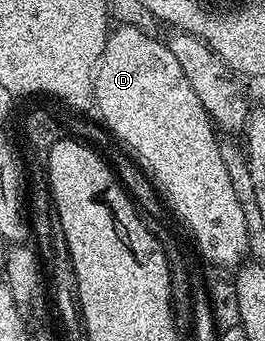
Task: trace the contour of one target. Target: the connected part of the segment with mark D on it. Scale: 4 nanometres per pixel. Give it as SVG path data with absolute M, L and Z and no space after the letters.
M120 25L108 34L107 44L95 67L94 106L99 106L102 126L108 132L111 130L132 151L130 154L137 160L140 170L151 180L170 214L175 214L191 230L200 253L209 262L216 263L219 266L216 268L238 268L248 254L247 222L241 213L241 204L233 194L229 173L221 161L220 140L215 139L216 128L205 113L201 101L197 101L193 85L189 85L185 73L181 73L177 57L173 57L166 42L158 43L155 38L154 34L147 34L141 29Z

